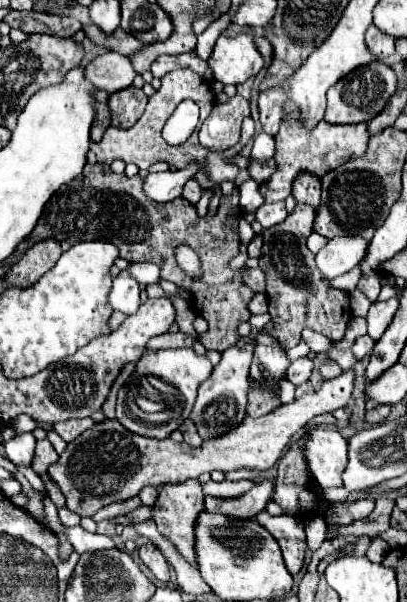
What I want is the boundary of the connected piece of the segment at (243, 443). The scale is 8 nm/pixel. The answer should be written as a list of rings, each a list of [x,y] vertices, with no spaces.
[[[342,372],[338,378],[326,380],[318,392],[304,394],[292,404],[282,404],[278,410],[272,410],[262,418],[246,416],[242,420],[242,426],[236,426],[222,438],[204,440],[200,448],[192,448],[186,442],[174,442],[170,438],[154,440],[130,434],[118,420],[104,420],[70,442],[60,458],[48,468],[48,476],[66,496],[66,508],[70,512],[76,512],[78,516],[92,516],[106,504],[124,502],[138,496],[144,486],[160,488],[166,484],[178,484],[190,478],[198,478],[202,472],[214,470],[268,470],[278,462],[282,448],[290,442],[290,438],[312,418],[344,408],[352,396],[352,388],[354,372]]]

